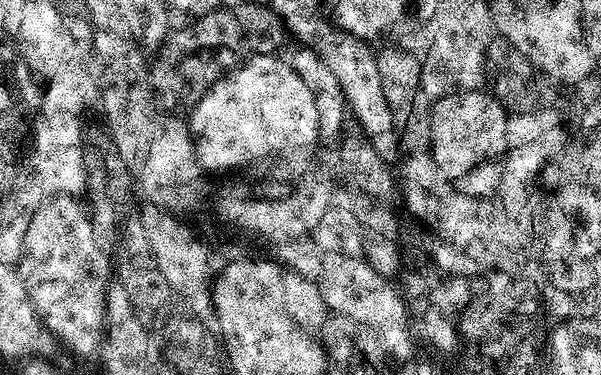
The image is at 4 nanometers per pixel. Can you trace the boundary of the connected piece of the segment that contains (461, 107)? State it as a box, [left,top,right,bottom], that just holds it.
[430,91,509,198]

